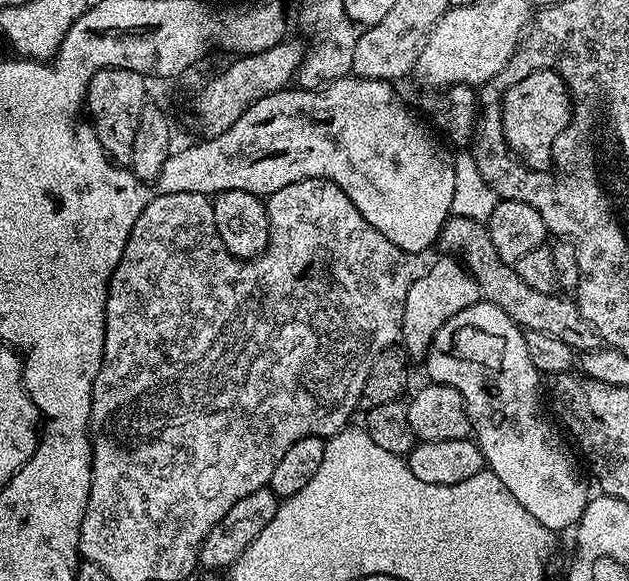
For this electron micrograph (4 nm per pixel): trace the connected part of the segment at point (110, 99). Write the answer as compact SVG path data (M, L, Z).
M104 68L92 76L86 89L85 113L94 127L100 144L115 163L128 164L132 160L132 144L136 144L136 127L140 112L148 105L146 82L141 73L128 68Z

